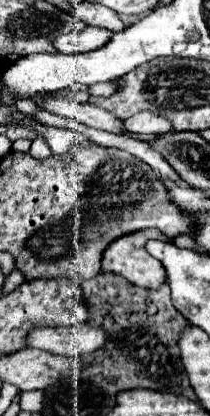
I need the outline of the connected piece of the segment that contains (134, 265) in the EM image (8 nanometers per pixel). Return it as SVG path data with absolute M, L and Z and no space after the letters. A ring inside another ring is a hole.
M159 229L129 233L107 247L107 251L103 253L101 267L105 271L125 277L127 281L143 289L159 289L161 283L167 281L167 277L165 277L165 267L161 265L161 261L157 261L145 251L145 243L149 239L161 239L161 241L173 243L173 239L163 237Z

